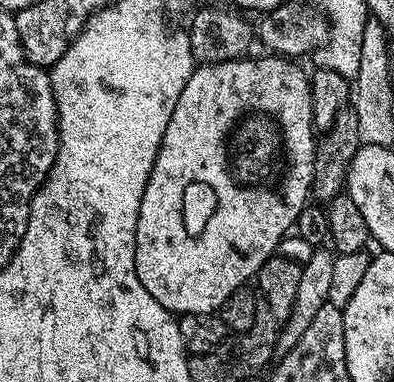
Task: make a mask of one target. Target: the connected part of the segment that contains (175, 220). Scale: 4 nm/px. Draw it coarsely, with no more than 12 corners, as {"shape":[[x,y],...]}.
{"shape":[[199,64],[136,223],[175,315],[221,310],[311,200],[310,77]]}

